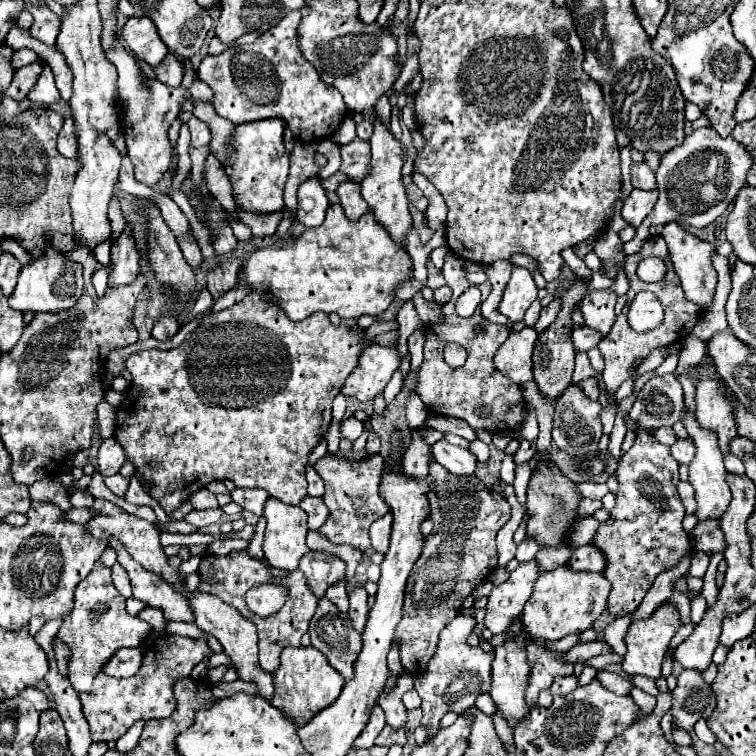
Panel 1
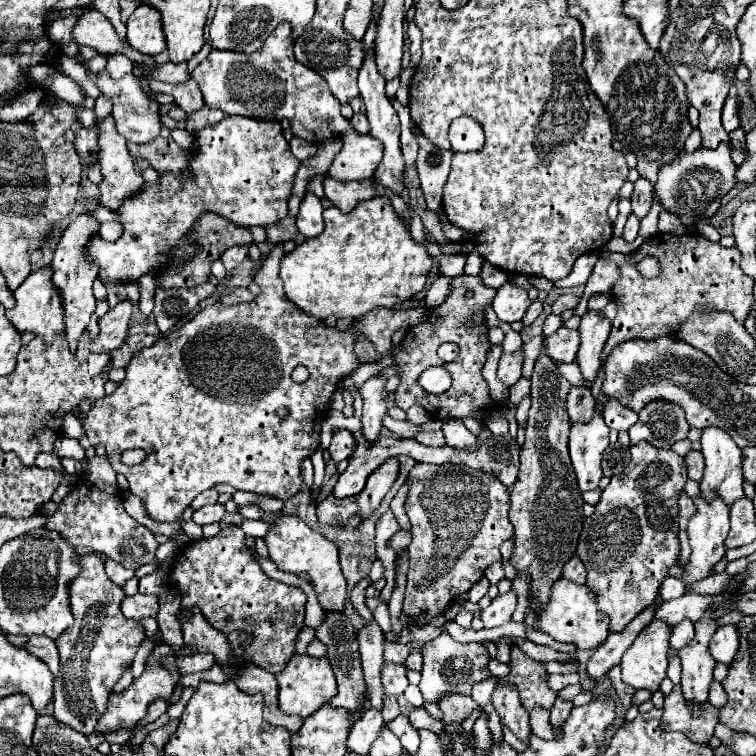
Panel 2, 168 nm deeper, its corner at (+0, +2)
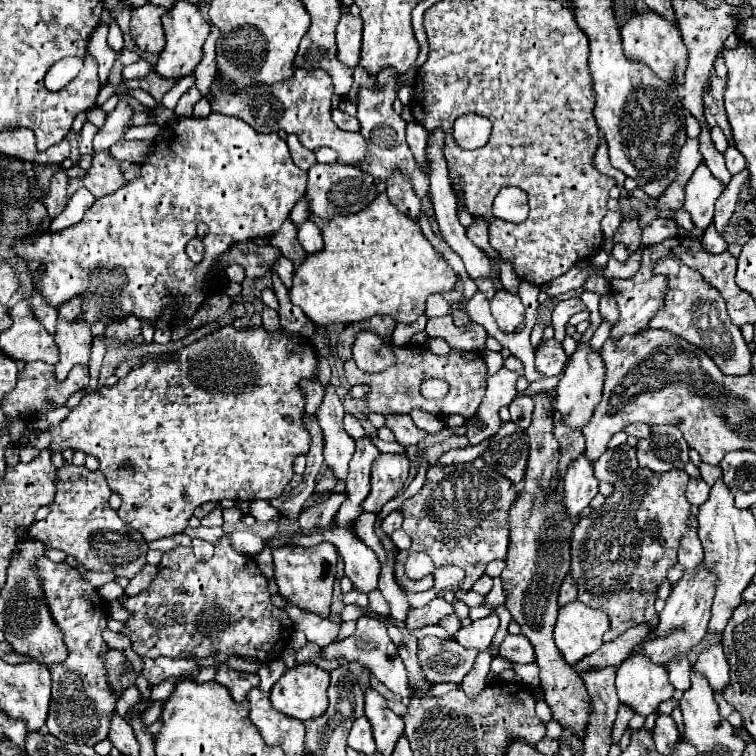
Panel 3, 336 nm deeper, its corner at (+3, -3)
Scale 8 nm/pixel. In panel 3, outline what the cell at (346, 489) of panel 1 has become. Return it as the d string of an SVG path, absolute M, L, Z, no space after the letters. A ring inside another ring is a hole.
M383 453L371 469L371 493L361 503L363 511L379 513L405 485L409 475L409 459L403 453Z

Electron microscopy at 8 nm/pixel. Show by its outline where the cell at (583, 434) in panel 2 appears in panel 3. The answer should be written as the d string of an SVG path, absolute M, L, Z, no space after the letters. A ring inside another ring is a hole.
M581 453L581 457L577 457L573 465L569 465L563 477L563 501L567 513L579 515L597 495L597 485L599 481L593 473L593 461L589 461L585 453Z

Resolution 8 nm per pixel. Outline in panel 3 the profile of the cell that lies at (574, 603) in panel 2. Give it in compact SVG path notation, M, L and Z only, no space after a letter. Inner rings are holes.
M571 601L559 609L555 623L555 645L565 661L575 667L577 661L595 653L603 645L603 635L609 629L609 617L589 609L579 601Z

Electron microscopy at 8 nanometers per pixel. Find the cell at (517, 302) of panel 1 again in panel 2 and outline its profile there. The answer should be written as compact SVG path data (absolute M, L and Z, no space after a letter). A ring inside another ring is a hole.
M510 282L500 286L494 300L492 300L492 308L498 314L498 318L508 322L508 324L512 324L516 320L522 320L528 306L530 306L528 292L510 284Z

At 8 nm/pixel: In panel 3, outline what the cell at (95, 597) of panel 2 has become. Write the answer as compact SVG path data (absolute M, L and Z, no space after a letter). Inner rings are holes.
M43 557L41 561L37 561L37 571L41 571L41 579L45 585L45 597L49 601L49 611L53 613L53 619L61 627L63 641L69 651L69 655L63 663L47 665L51 679L53 679L53 697L51 697L51 705L49 705L47 729L51 731L51 735L55 735L59 739L95 745L107 737L111 713L117 703L117 695L113 693L113 689L107 683L109 675L107 675L107 665L105 665L105 657L103 657L105 651L109 651L109 647L105 645L105 641L101 637L101 633L107 629L109 603L99 595L99 591L93 585L89 585L89 581L83 579L83 575L75 567L71 567L67 563L53 563L47 557Z

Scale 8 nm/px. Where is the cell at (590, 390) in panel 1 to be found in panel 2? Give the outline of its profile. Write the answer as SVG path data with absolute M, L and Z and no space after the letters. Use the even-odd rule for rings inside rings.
M582 386L570 388L568 398L566 398L566 410L568 410L572 424L592 420L594 406L596 406L596 400L594 400L594 396L590 394L588 388L582 388Z

